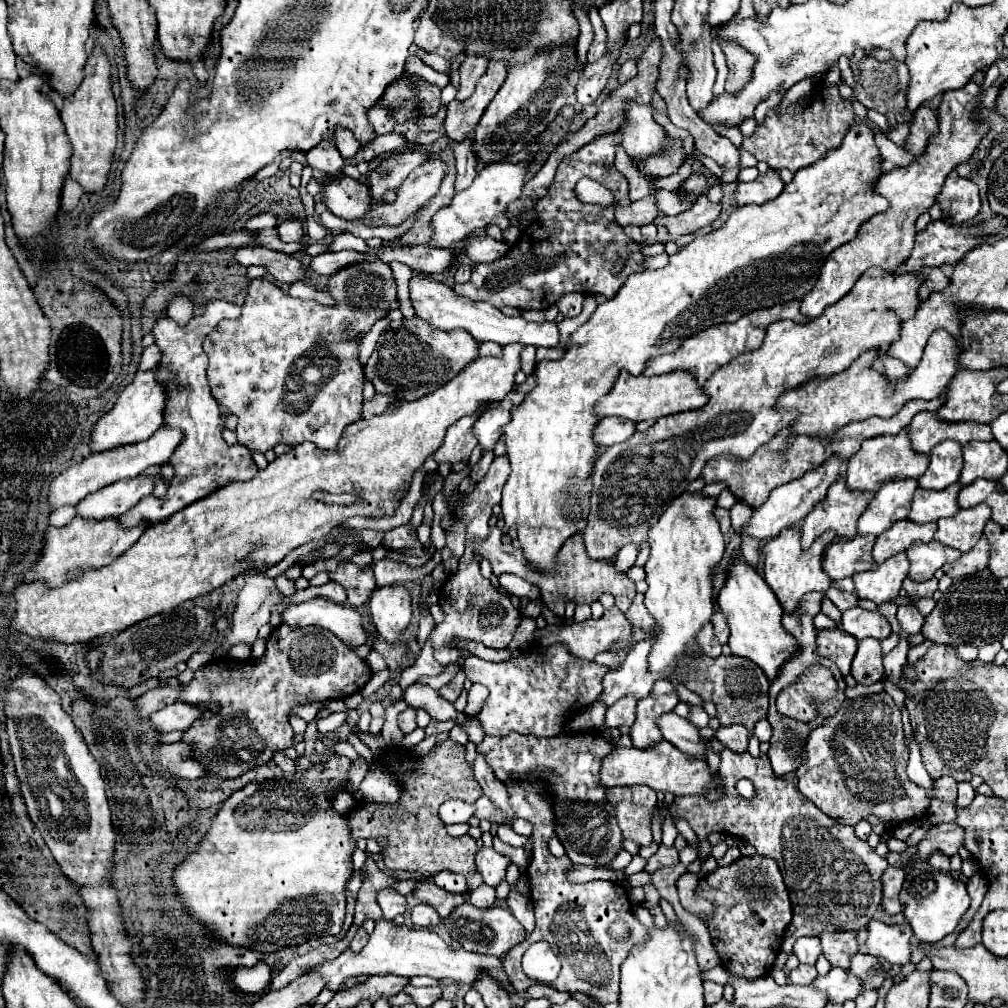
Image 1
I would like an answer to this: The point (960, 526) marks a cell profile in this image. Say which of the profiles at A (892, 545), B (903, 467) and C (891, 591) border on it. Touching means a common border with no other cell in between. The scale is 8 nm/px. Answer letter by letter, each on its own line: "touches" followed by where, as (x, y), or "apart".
A: touches (935, 530)
B: apart
C: apart

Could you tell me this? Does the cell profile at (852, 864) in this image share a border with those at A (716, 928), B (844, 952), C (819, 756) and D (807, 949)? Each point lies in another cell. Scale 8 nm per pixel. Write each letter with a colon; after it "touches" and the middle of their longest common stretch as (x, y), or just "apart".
A: touches (782, 880)
B: touches (836, 930)
C: touches (817, 806)
D: touches (810, 935)

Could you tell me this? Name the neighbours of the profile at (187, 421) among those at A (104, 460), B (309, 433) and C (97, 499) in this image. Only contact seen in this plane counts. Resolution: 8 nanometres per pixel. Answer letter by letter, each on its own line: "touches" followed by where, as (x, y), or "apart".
A: touches (178, 443)
B: touches (207, 356)
C: touches (135, 504)

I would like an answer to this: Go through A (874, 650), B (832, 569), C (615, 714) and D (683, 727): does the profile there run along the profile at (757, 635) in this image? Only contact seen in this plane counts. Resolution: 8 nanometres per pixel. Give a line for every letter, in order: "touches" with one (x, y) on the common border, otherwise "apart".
A: apart
B: apart
C: apart
D: apart

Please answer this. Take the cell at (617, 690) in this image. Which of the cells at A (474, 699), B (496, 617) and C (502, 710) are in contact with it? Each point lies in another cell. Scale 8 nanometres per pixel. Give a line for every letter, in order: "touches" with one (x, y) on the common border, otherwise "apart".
A: apart
B: apart
C: touches (603, 686)

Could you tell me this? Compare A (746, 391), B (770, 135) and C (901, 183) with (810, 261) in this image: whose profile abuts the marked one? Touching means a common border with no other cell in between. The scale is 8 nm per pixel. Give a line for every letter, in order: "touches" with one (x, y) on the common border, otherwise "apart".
A: touches (590, 489)
B: touches (828, 153)
C: touches (855, 234)

